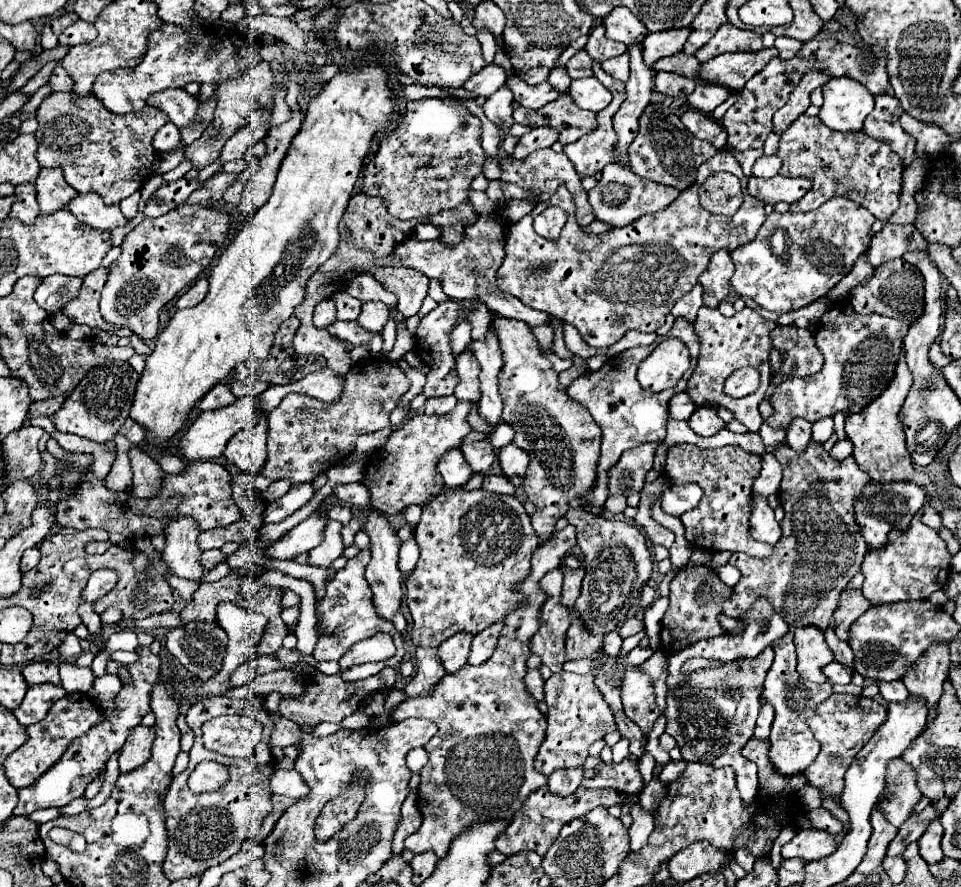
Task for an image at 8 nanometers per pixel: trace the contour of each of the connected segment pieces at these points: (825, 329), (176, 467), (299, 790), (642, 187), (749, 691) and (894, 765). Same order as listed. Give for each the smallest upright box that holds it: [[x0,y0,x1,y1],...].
[[770,300,908,428],[156,454,186,474],[268,768,308,800],[588,164,680,228],[666,648,772,804],[880,760,922,828]]

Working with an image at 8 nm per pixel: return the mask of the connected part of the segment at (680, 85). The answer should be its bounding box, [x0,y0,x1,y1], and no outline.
[654,72,696,96]

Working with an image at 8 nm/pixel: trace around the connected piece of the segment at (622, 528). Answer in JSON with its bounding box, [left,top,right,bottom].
[564,508,652,634]

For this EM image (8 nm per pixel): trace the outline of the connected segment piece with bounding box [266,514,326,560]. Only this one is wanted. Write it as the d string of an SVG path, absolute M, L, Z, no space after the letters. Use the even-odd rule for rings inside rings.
M310 514L308 520L300 522L294 530L284 534L280 540L276 540L270 548L266 548L266 556L274 560L290 560L296 558L302 552L310 552L314 546L322 542L326 516Z

